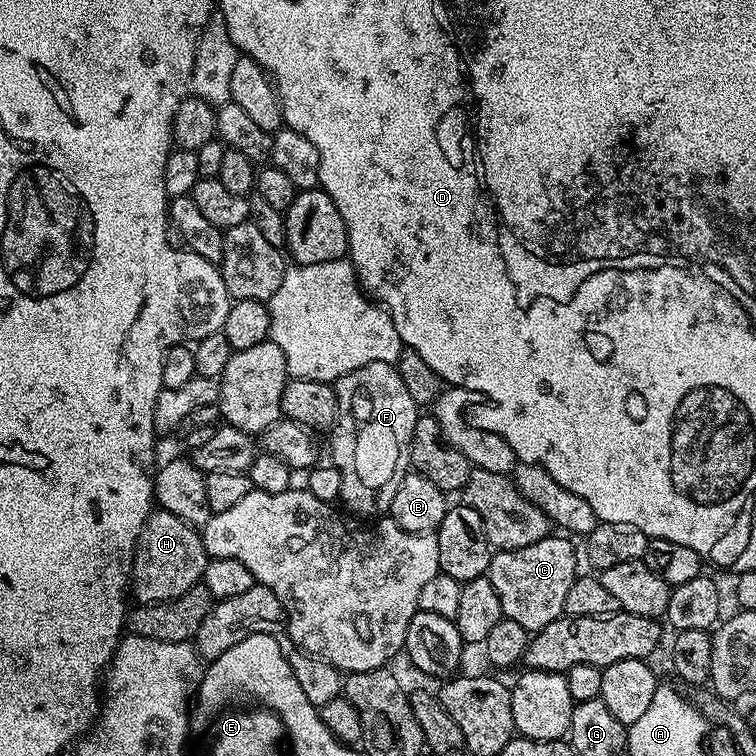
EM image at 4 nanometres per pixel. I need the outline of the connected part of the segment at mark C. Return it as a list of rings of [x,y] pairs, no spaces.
[[[550,534],[532,546],[497,551],[491,557],[486,575],[490,582],[494,582],[494,591],[498,593],[498,602],[502,602],[505,620],[518,622],[518,626],[531,634],[542,630],[542,626],[550,626],[550,622],[564,615],[566,594],[570,594],[570,586],[578,575],[578,548],[571,542],[567,535]]]

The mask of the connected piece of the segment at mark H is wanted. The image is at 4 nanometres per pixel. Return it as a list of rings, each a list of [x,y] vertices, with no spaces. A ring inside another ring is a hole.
[[[153,510],[136,540],[136,547],[132,556],[132,592],[136,595],[135,603],[143,606],[145,604],[166,604],[177,600],[186,590],[201,583],[204,579],[204,571],[209,562],[208,551],[204,548],[203,535],[197,529],[191,528],[182,518],[163,510]]]

